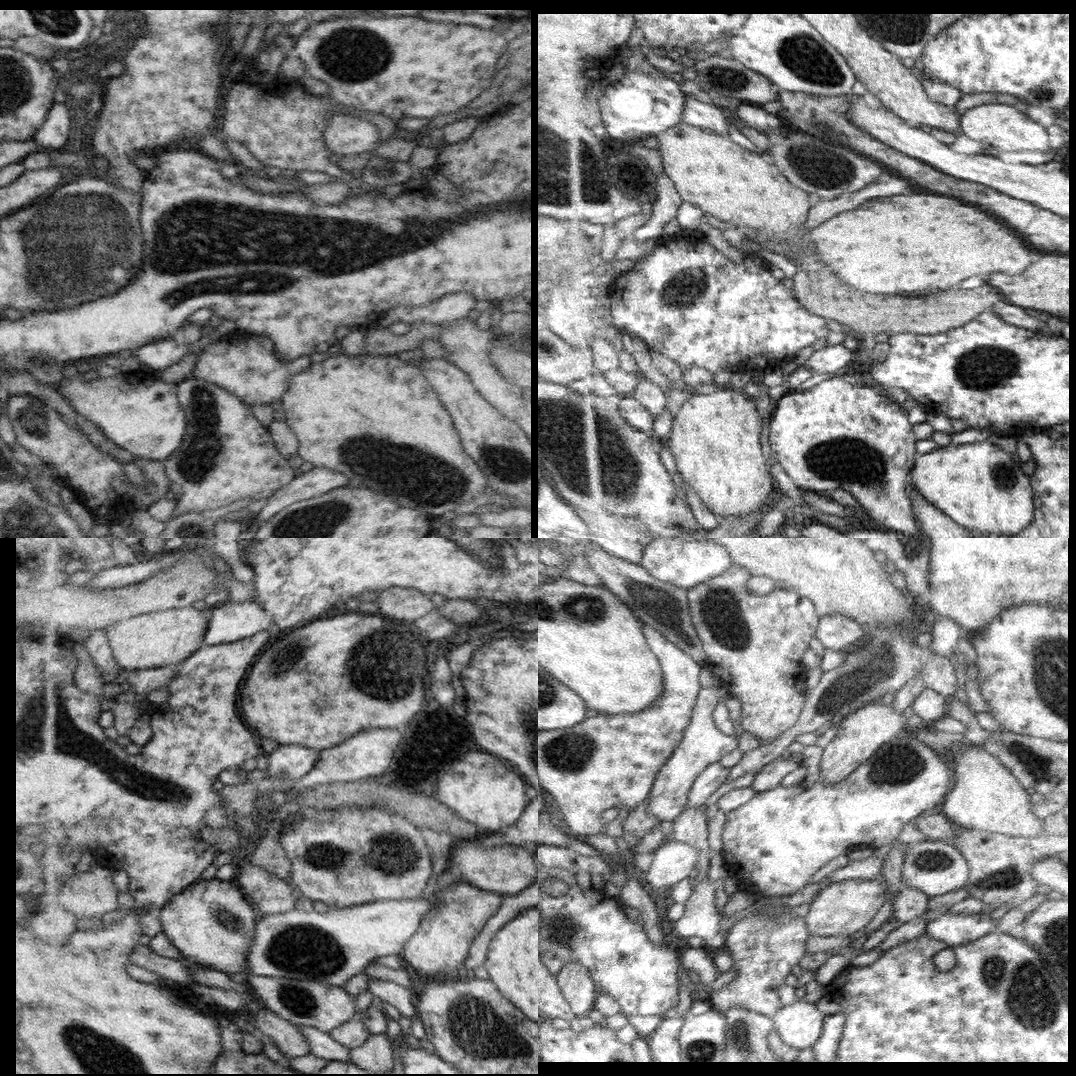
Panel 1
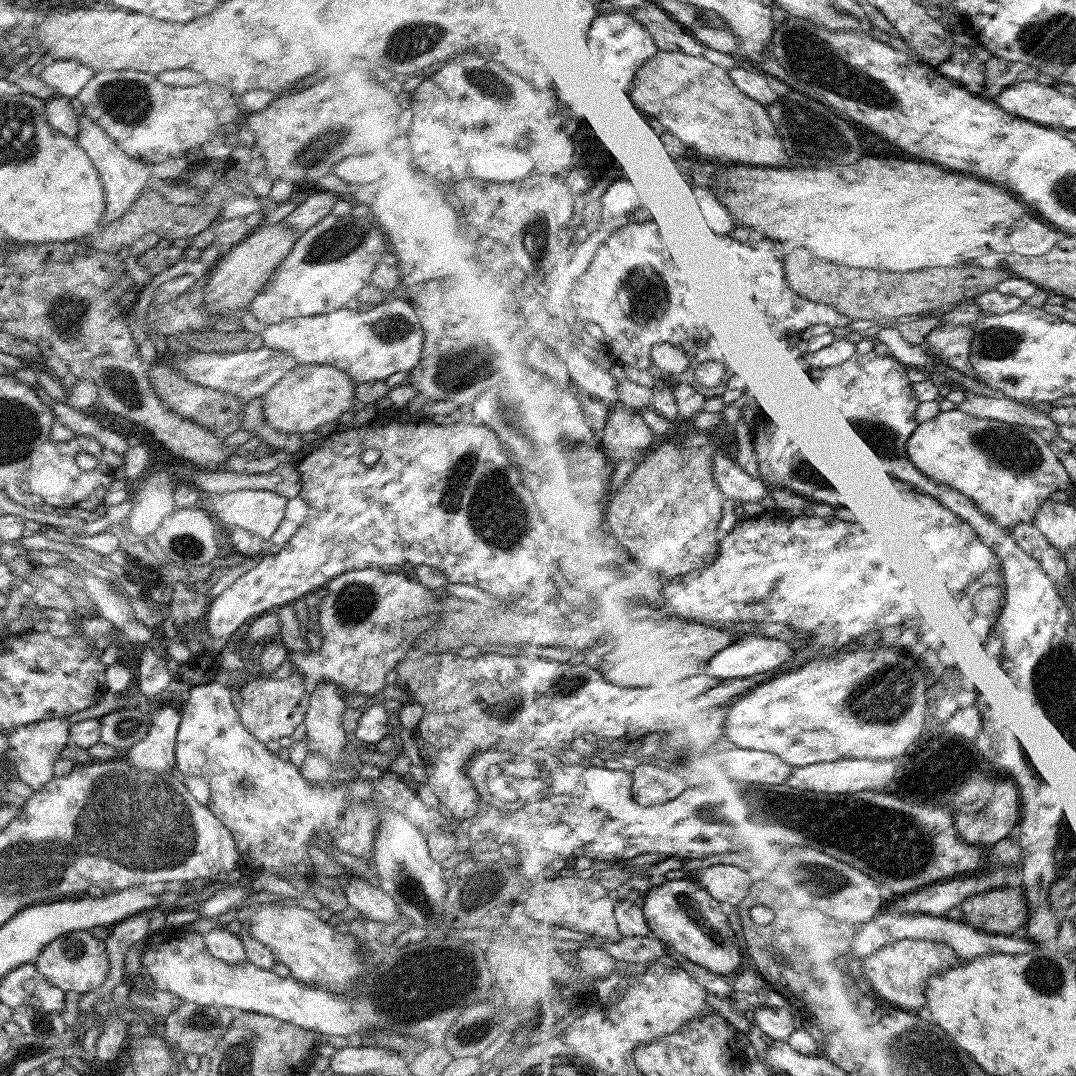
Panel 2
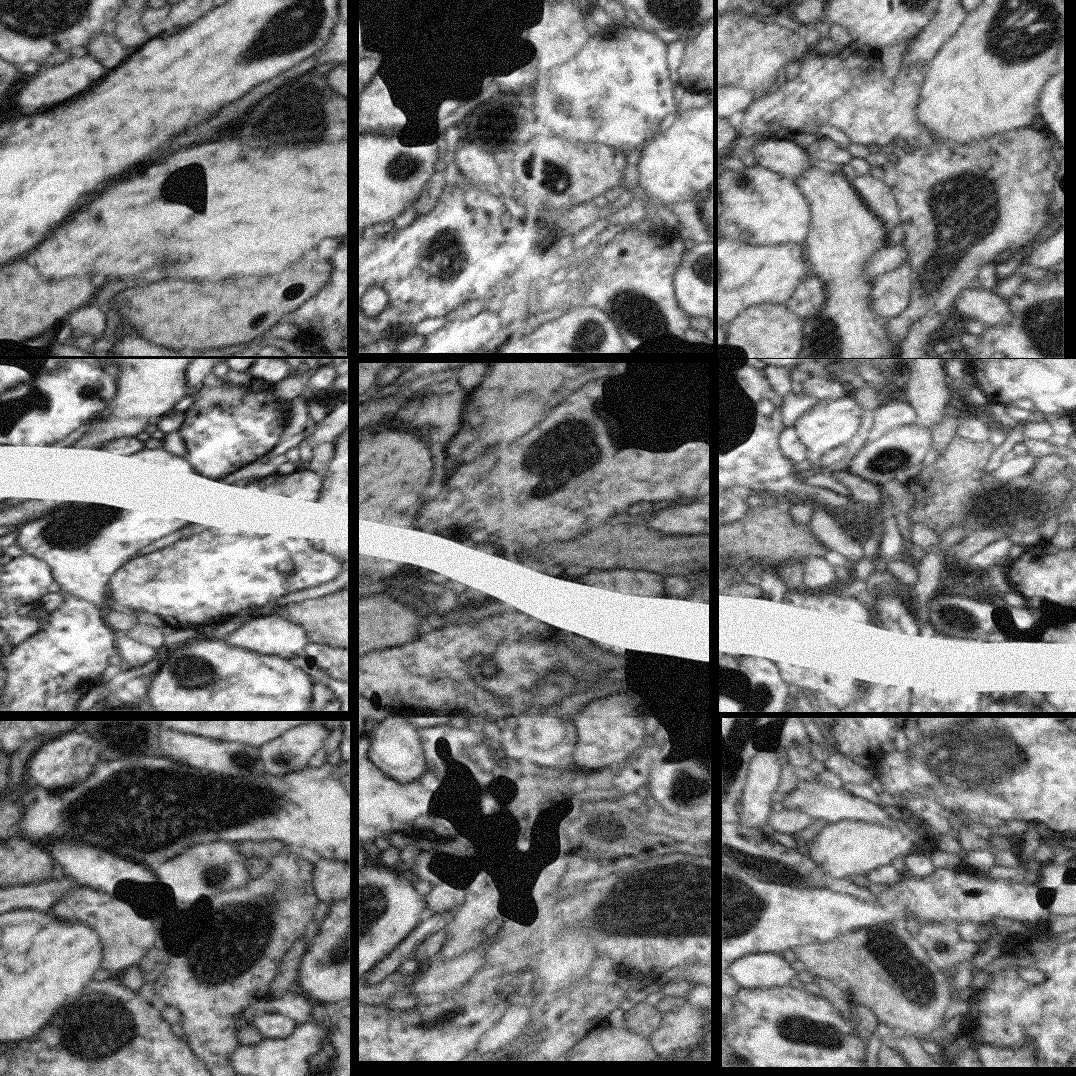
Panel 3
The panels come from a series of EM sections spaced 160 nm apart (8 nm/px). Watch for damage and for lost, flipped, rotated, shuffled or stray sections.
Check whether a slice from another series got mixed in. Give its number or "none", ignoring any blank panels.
none

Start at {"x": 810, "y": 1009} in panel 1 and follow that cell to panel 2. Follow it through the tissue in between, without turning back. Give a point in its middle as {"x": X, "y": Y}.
{"x": 262, "y": 513}

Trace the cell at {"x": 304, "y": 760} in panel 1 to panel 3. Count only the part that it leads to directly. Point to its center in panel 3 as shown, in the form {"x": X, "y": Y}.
{"x": 289, "y": 752}

